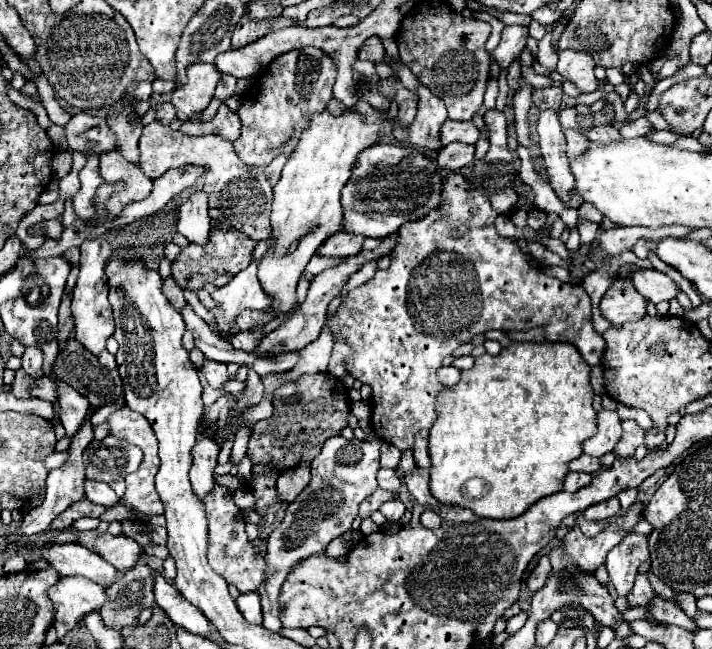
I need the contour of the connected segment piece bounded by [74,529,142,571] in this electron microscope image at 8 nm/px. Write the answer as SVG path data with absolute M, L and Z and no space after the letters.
M96 529L74 531L74 535L78 537L78 545L84 545L84 547L100 553L100 557L104 557L108 563L112 563L118 571L132 569L142 553L142 547L134 539L128 539L124 535L112 535L108 531L98 533Z

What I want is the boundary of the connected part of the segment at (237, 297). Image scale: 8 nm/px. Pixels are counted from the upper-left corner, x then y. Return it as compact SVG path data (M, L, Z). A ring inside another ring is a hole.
M252 261L230 283L226 283L224 287L220 287L212 293L212 297L216 301L220 301L220 305L222 305L222 311L214 311L218 329L222 335L230 335L228 327L234 323L240 309L244 309L244 307L268 309L272 305L272 297L268 297L268 293L264 293L264 289L260 289L256 269L258 269L258 261Z

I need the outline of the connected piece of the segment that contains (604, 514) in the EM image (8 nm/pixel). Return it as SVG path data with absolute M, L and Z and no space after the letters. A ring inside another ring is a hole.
M612 497L608 501L602 501L602 503L596 503L596 505L588 507L584 511L584 517L592 519L592 521L604 521L608 517L614 517L618 511L620 511L620 501L616 497Z

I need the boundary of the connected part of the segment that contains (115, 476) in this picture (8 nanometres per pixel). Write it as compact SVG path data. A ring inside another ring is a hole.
M112 435L102 441L92 441L84 451L86 479L114 483L136 471L142 461L142 451Z

